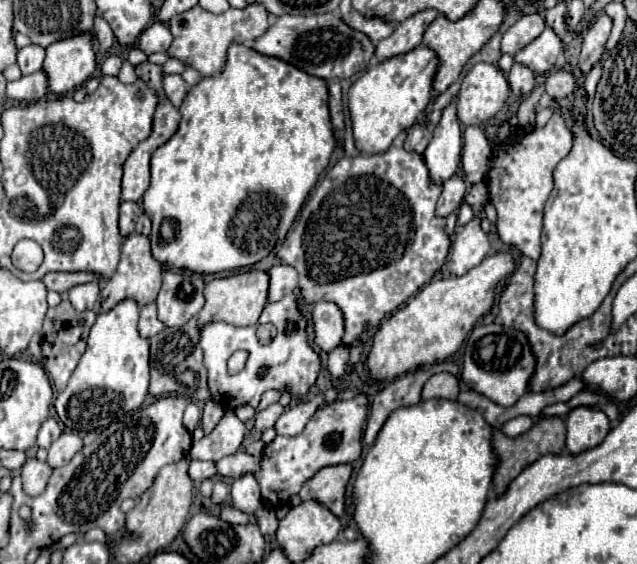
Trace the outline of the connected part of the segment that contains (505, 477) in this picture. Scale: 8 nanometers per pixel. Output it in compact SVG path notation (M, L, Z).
M558 416L538 420L526 434L518 436L518 438L508 438L508 436L500 434L498 430L494 430L494 446L496 446L496 454L500 456L500 466L498 466L496 478L494 478L494 492L498 496L502 496L508 490L510 480L514 480L526 466L530 466L544 454L562 454L564 444L566 444L566 426L564 426L564 420Z

